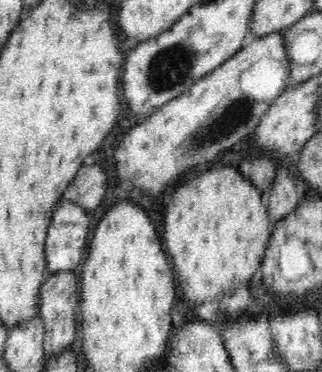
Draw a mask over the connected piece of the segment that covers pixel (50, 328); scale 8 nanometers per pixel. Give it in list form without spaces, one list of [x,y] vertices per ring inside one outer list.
[[[64,271],[47,278],[44,284],[40,286],[41,312],[39,314],[45,328],[45,356],[60,356],[64,350],[72,347],[76,340],[76,307],[81,302],[81,294],[76,286],[76,276],[74,271]]]

